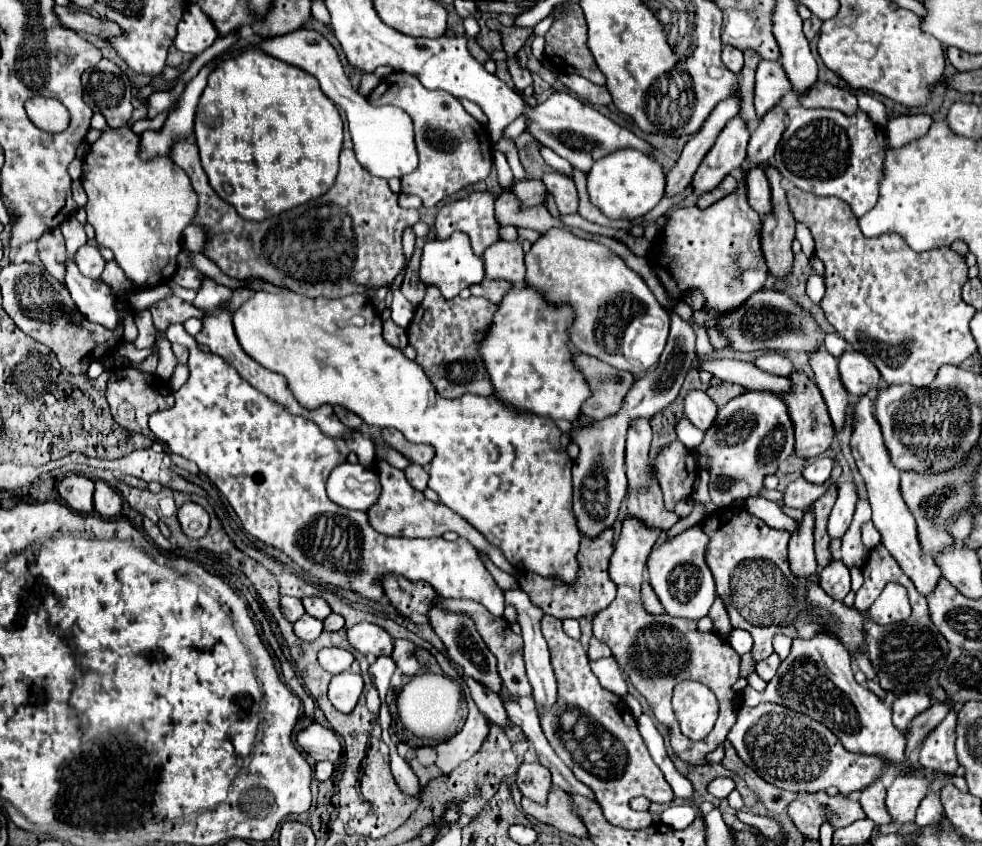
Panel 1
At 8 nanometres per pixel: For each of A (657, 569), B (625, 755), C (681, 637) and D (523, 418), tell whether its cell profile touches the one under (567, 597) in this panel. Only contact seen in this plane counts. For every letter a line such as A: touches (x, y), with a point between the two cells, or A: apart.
A: apart
B: touches (553, 616)
C: touches (611, 580)
D: touches (560, 577)

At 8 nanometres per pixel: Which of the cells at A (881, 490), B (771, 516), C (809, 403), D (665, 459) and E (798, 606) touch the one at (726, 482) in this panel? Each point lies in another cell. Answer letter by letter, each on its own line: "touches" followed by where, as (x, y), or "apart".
A: apart
B: touches (752, 495)
C: touches (791, 420)
D: touches (697, 458)
E: touches (726, 506)

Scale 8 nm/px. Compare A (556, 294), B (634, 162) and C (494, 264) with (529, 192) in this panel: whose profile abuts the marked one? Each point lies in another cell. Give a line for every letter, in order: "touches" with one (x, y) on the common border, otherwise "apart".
A: apart
B: apart
C: apart

